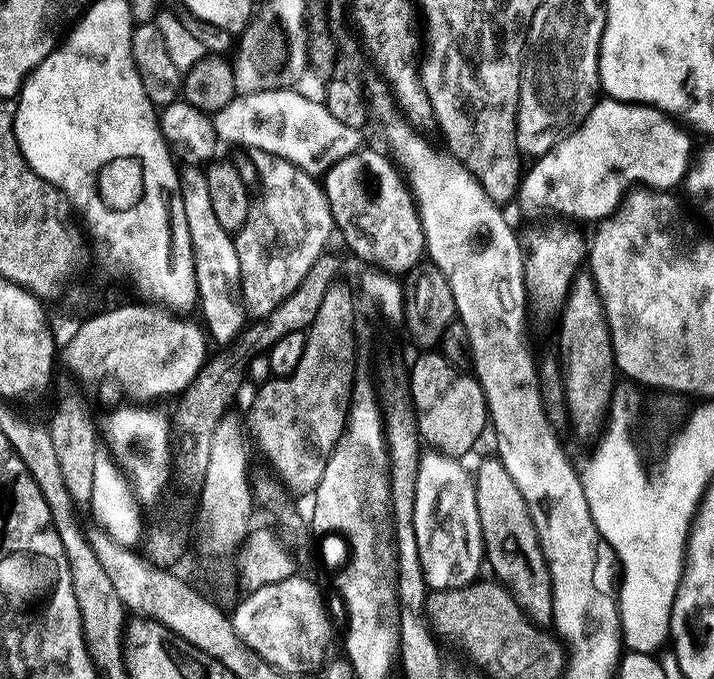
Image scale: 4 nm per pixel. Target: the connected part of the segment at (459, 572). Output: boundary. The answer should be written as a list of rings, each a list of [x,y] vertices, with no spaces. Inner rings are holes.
[[[425,451],[420,458],[420,469],[416,479],[416,513],[414,514],[414,534],[417,535],[418,558],[427,587],[432,590],[463,588],[481,575],[482,557],[485,555],[484,541],[481,538],[482,520],[476,517],[478,504],[476,485],[470,472],[463,468],[461,461],[441,452]]]

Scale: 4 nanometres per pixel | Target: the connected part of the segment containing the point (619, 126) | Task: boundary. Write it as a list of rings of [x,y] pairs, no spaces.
[[[597,99],[584,123],[561,135],[533,168],[523,173],[522,196],[540,208],[557,208],[564,216],[599,222],[615,212],[633,186],[672,190],[683,181],[693,155],[692,140],[683,130],[657,108]]]

